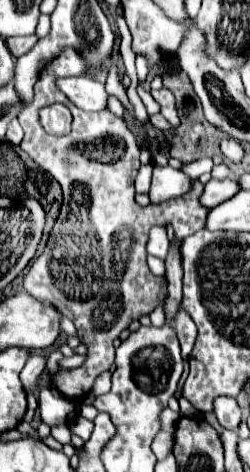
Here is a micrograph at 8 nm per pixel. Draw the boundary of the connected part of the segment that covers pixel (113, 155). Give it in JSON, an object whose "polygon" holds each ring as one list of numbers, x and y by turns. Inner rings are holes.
{"polygon":[[67,48,61,56,49,62,47,70,39,74,39,80,35,84,35,98,31,106,23,108,19,114,19,122,23,126,25,136,21,140,21,150,25,150,45,172,49,172,63,188,63,206,61,214,51,230,51,238,47,242,47,248,43,250,41,256,37,256,31,264,31,268,25,274,25,290,39,298,41,302,53,304,57,310,61,310,75,326,79,332,79,338,83,344,87,344,87,360,81,368,73,370,61,370,57,372,51,382,53,386,63,392,67,398,75,400,85,394,89,394,93,380,109,370,115,358,115,348,113,340,119,338,123,330,129,328,133,320,139,320,145,314,151,314,153,308,159,304,161,296,161,284,163,280,153,276,149,266,147,266,147,240,149,232,153,226,173,226,173,232,177,238,187,238,195,234,197,230,205,228,205,218,209,214,209,208,201,206,199,198,175,198,167,200,157,206,139,206,135,202,135,188,133,180,139,170,139,146,135,144,135,134,127,128,123,118,117,118,115,114,91,114,83,112,77,106,73,106,63,92,55,88,55,78,68,76,83,76,88,70,88,66,83,62,83,58],[49,102,63,102,71,114,73,114,73,126,67,136,51,136,41,130,41,126,35,122,37,120,37,110,43,106,49,106],[29,126,37,126,39,130,33,132],[83,210,87,212,87,224,91,224,91,230,81,230,81,214],[89,240,95,240,95,246,89,246]]}

